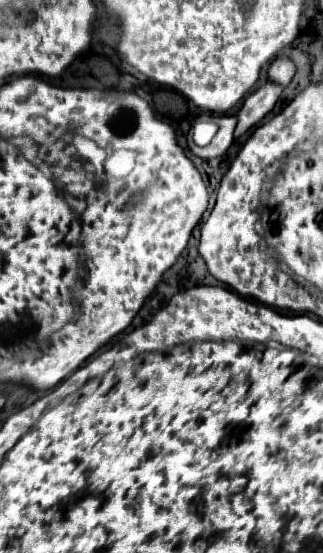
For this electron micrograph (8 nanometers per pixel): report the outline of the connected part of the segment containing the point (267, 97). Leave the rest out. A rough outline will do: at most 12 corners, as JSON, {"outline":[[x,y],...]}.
{"outline":[[267,82],[239,110],[235,138],[273,110],[283,86]]}

